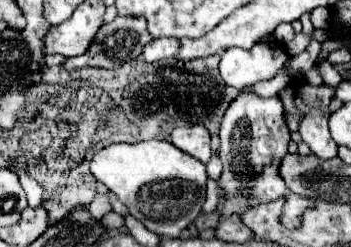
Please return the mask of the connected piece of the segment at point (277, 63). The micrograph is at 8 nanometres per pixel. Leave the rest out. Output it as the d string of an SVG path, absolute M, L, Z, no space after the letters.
M257 42L253 48L243 50L243 48L229 48L223 52L221 62L219 62L219 74L227 86L233 86L237 90L243 90L259 80L271 80L277 76L279 70L285 70L287 62L291 56L287 54L285 46L279 44L267 44L267 42Z

